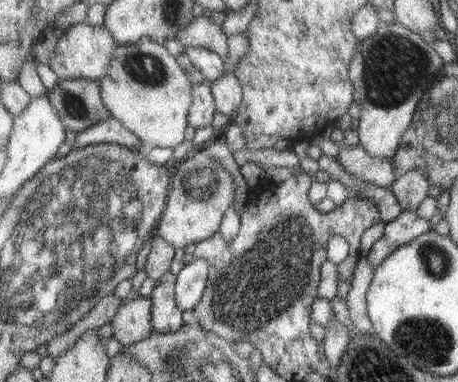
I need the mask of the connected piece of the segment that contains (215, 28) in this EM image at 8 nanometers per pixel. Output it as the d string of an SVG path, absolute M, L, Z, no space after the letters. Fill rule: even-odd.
M198 16L181 32L177 32L177 40L184 48L205 47L224 59L229 56L229 37L222 29L222 24L215 24L212 19Z

